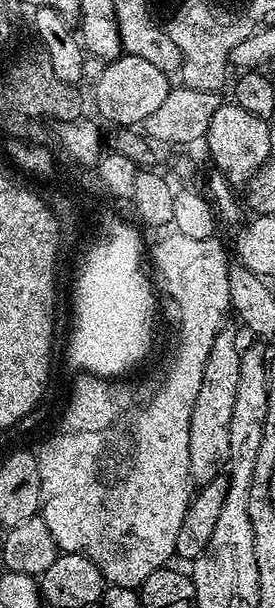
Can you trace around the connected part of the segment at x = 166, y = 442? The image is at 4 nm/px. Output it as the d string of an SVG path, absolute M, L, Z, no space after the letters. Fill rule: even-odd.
M176 231L170 232L170 237L165 237L157 246L152 246L151 249L151 273L155 278L155 285L162 294L166 293L171 300L177 304L177 317L181 322L177 325L177 346L173 349L173 361L169 361L162 367L161 373L153 373L150 377L145 377L142 381L129 381L131 379L106 379L103 377L81 375L79 379L73 385L73 390L69 393L69 402L65 405L65 414L61 417L61 422L57 425L57 430L42 443L41 446L35 449L37 454L37 462L39 463L39 479L41 480L41 507L39 510L39 516L41 516L47 523L47 531L51 531L51 535L55 539L58 550L62 553L78 553L83 555L87 559L91 559L91 563L95 563L95 567L99 567L99 571L105 577L106 582L111 585L118 585L119 587L131 587L132 589L140 590L141 584L147 579L147 575L151 575L155 571L166 568L170 564L169 560L174 560L177 548L175 547L175 538L179 536L179 527L183 527L183 519L187 515L187 507L191 500L191 474L189 468L191 467L191 455L189 454L189 428L191 427L191 419L193 418L193 412L195 411L195 399L199 399L199 387L203 387L203 375L205 374L205 364L207 359L211 355L211 347L215 343L218 333L221 332L223 326L226 324L225 312L228 314L231 309L231 302L229 300L229 274L231 272L231 264L229 265L229 257L225 254L223 246L217 242L217 239L208 237L207 239L187 239L187 235L178 233Z

